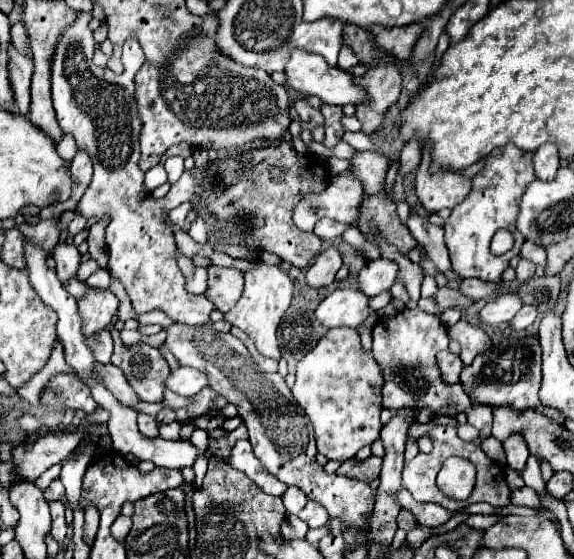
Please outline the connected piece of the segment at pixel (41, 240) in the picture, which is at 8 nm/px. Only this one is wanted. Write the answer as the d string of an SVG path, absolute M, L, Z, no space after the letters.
M52 217L52 219L42 219L38 225L28 225L28 223L20 223L18 229L24 233L32 243L42 245L48 255L52 253L54 243L60 239L60 229L58 229L60 217Z

